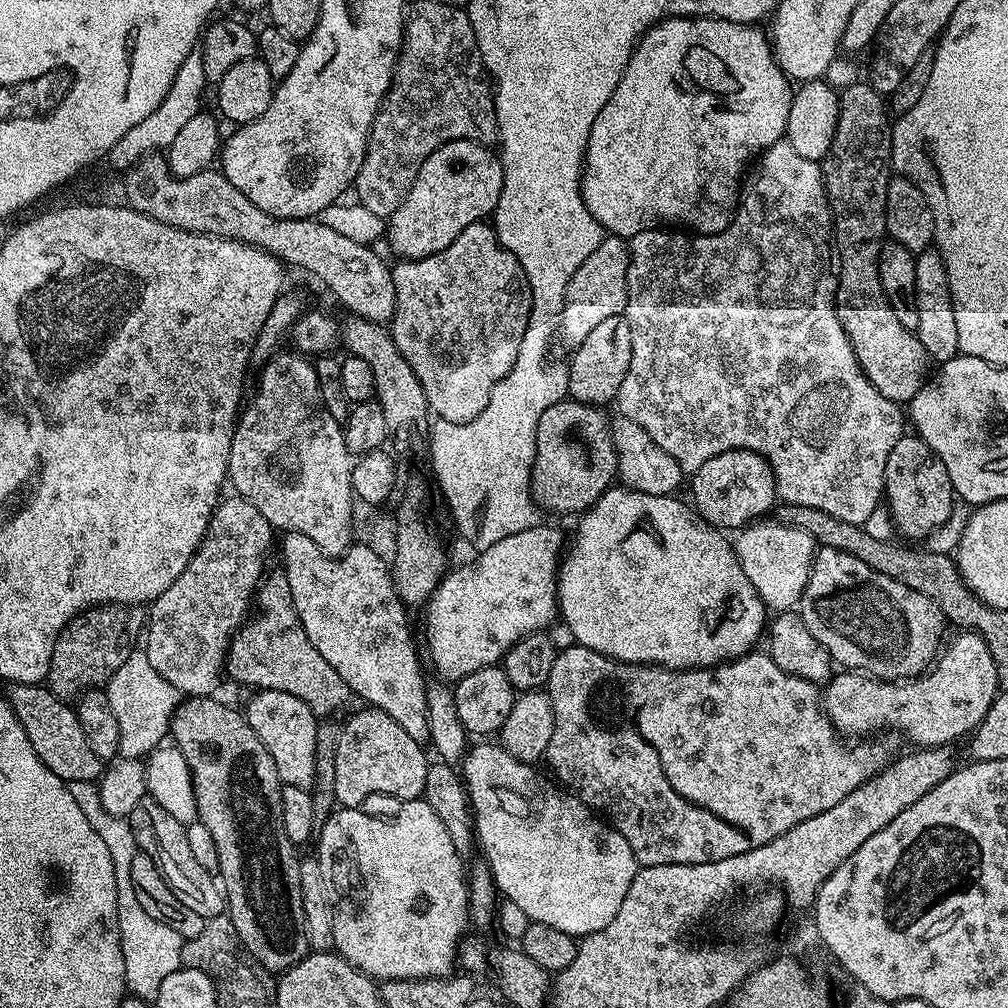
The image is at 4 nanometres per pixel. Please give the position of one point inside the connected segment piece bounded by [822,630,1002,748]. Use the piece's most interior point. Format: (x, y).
(949, 700)

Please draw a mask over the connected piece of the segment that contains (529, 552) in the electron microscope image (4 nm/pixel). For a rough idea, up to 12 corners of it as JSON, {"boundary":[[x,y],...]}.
{"boundary":[[547,522],[445,571],[424,612],[439,679],[557,619]]}

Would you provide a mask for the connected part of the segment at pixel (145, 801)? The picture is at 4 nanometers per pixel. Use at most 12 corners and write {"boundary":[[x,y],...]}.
{"boundary":[[147,794],[126,819],[182,906],[205,918],[226,900],[198,866],[186,825]]}

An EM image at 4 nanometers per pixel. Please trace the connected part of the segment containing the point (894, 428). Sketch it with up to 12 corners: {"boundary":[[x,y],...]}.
{"boundary":[[785,138],[713,236],[631,236],[619,415],[862,526],[901,405]]}

